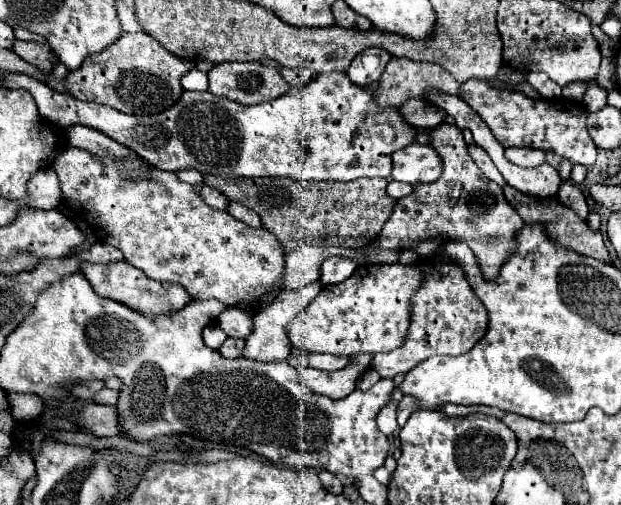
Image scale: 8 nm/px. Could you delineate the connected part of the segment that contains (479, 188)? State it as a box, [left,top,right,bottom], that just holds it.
[377,121,523,279]

